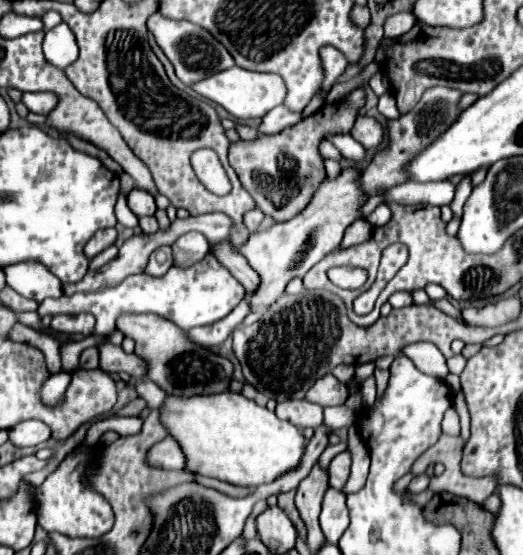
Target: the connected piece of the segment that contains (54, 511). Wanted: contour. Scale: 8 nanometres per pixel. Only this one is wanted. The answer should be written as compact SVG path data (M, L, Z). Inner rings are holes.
M84 451L70 453L58 469L36 489L36 501L38 501L38 525L52 533L58 531L68 537L100 537L108 533L114 525L114 513L110 503L92 491L84 477L88 455Z

